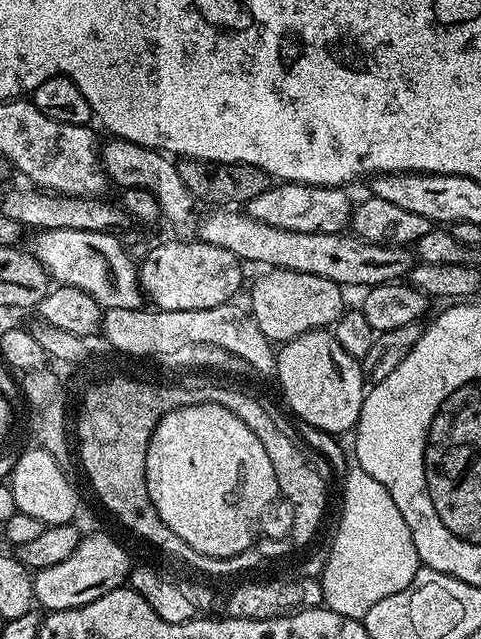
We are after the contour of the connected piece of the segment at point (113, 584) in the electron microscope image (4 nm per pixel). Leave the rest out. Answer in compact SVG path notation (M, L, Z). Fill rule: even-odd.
M86 532L67 559L33 573L33 600L45 611L83 607L95 603L107 591L122 588L129 580L130 568L129 553L115 538L105 533Z

